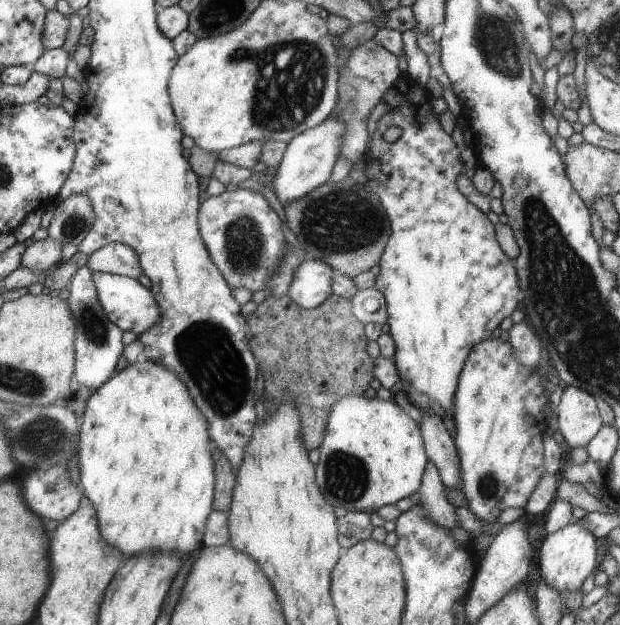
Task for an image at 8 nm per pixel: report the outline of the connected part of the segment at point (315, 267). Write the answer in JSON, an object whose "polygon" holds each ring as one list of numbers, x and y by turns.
{"polygon":[[307,258,294,269,288,294,298,306,313,309,332,294,334,269,324,261]]}

